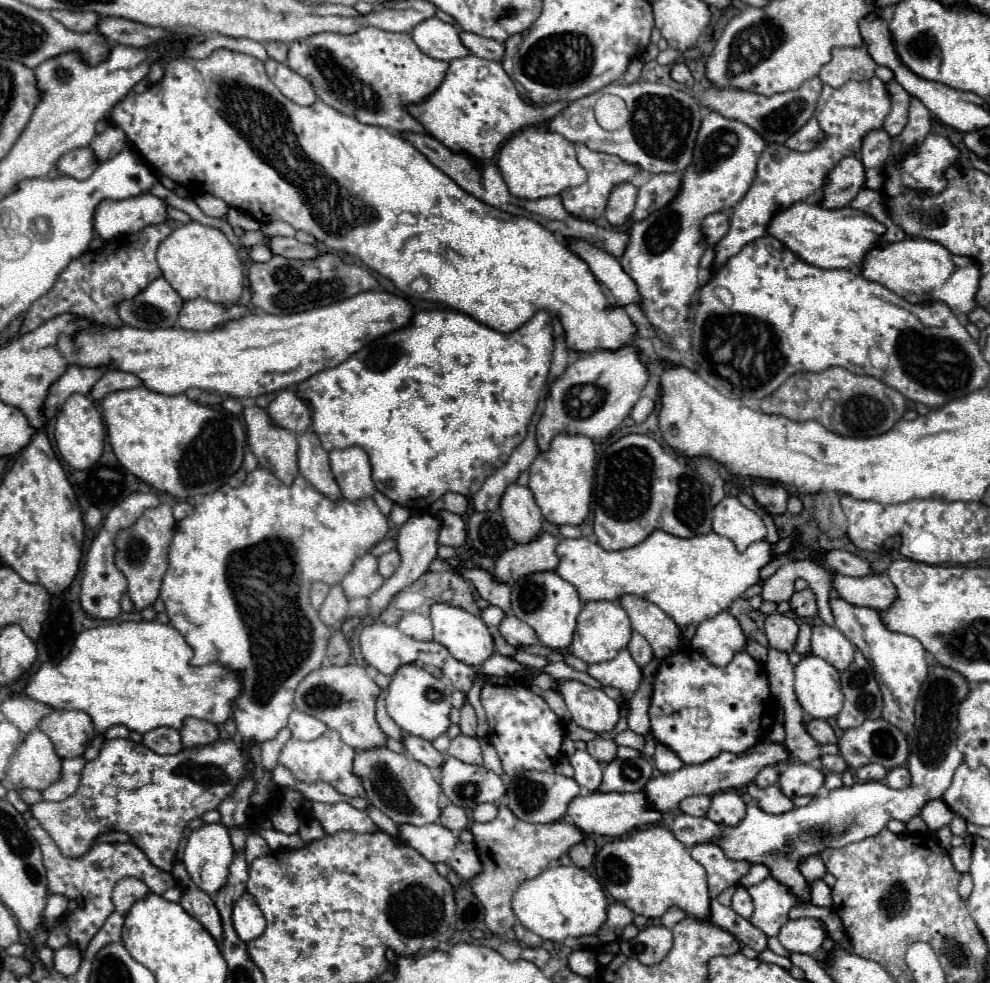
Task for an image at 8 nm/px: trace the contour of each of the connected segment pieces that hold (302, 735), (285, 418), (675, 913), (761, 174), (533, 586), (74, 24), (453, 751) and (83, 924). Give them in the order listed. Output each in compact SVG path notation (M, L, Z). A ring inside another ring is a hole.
M294 711L288 719L288 729L292 731L292 735L296 739L312 741L312 739L320 737L328 727L320 719L314 719L312 715L306 715L302 711Z
M284 389L268 405L268 413L278 427L290 431L306 431L312 425L312 407L300 399L294 389Z
M670 907L662 917L660 917L660 921L662 921L662 925L664 927L674 927L678 921L682 921L686 917L686 913L680 909L680 907Z
M878 77L866 83L850 81L838 89L824 85L814 115L820 121L820 127L826 133L826 139L816 149L808 152L792 151L776 143L764 149L764 153L758 159L758 171L756 171L756 179L750 191L732 209L730 231L714 245L716 257L714 257L712 269L722 267L730 257L740 253L740 249L746 243L764 237L768 223L778 211L798 201L814 199L814 195L822 189L822 179L826 179L826 171L830 171L830 167L834 167L838 159L848 157L848 155L858 155L862 137L872 129L880 129L888 113L890 113L890 93L886 89L886 83L880 81Z
M556 571L532 573L524 577L524 583L522 579L512 583L512 613L526 621L536 631L538 639L550 649L562 651L570 647L578 611L582 611L582 601L576 587L564 581Z
M54 9L54 11L50 11L50 15L74 33L94 31L94 19L98 19L98 15L94 15L92 11L60 11L60 9Z
M460 733L456 739L452 739L446 755L454 755L456 759L462 759L464 763L478 763L482 765L482 751L476 737L468 737Z
M34 817L28 821L28 829L42 849L42 861L44 861L46 873L48 873L48 893L60 893L60 895L66 895L68 899L78 899L78 909L68 915L66 923L68 923L70 943L78 943L78 947L82 947L82 949L96 935L96 931L104 925L106 917L114 911L110 895L112 895L114 885L120 879L124 879L124 877L142 879L150 887L150 891L154 891L158 895L162 895L166 889L174 887L174 883L176 883L174 879L148 879L148 877L152 877L152 871L148 873L150 859L144 855L142 849L138 849L130 841L128 843L96 843L84 857L70 859L58 851L56 843L38 825L38 821Z

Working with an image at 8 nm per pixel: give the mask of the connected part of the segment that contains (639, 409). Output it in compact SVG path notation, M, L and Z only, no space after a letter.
M642 397L642 399L634 405L634 411L630 413L630 417L632 417L636 423L642 423L642 421L646 421L646 417L654 411L654 407L656 407L656 401L654 401L654 399Z

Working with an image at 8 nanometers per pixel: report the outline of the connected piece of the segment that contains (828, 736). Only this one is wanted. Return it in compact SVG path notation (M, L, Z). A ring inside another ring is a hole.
M812 719L806 723L806 731L818 741L818 743L836 743L836 735L832 731L832 727L824 721L824 719Z

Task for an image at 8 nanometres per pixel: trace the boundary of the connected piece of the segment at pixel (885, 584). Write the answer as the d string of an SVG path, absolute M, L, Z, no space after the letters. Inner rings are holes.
M886 573L866 575L862 579L838 575L838 579L834 579L834 591L842 595L842 599L850 599L850 603L874 607L878 611L886 611L898 597L896 587Z

